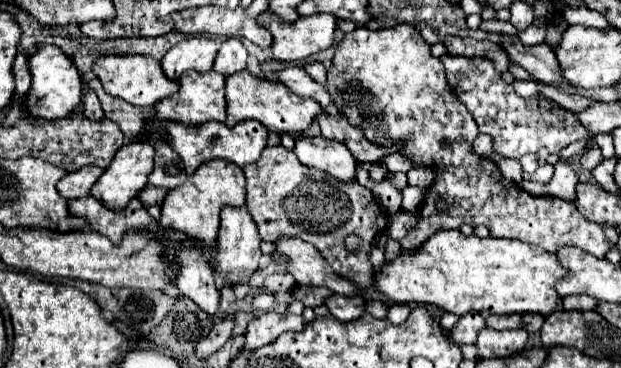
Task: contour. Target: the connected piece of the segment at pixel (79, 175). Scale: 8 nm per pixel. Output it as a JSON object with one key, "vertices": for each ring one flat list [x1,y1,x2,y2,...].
{"vertices":[[86,166,80,168,76,172,66,174,60,182,58,182,58,192,66,198,66,200,76,200,76,198,84,198,90,196,92,186,96,184,96,180,102,176,102,168,96,166]]}

